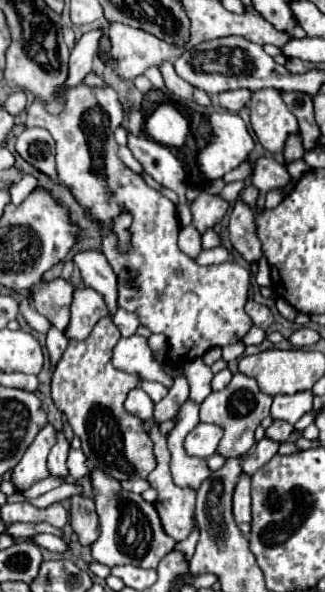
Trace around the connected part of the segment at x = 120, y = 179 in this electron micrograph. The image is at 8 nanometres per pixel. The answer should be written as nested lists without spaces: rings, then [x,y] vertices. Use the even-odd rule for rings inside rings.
[[[79,83],[67,91],[67,105],[63,115],[51,115],[43,109],[43,105],[35,99],[33,105],[27,109],[25,127],[45,127],[55,143],[57,143],[57,173],[59,181],[71,191],[75,201],[87,211],[87,219],[97,223],[103,235],[101,253],[107,257],[113,273],[117,275],[117,303],[129,313],[135,313],[143,327],[151,329],[153,333],[163,333],[169,339],[169,353],[167,359],[171,363],[187,363],[195,357],[201,357],[211,347],[225,347],[239,343],[245,333],[253,327],[251,317],[245,313],[247,303],[247,289],[249,289],[249,271],[235,261],[227,261],[221,265],[199,265],[195,259],[187,257],[177,247],[179,235],[179,219],[175,205],[161,195],[159,191],[151,189],[135,171],[131,171],[123,161],[117,157],[117,141],[115,129],[121,127],[127,119],[127,109],[121,103],[117,91],[111,85],[89,87],[87,83]],[[127,211],[133,217],[129,227],[131,243],[127,249],[119,247],[119,237],[113,231],[113,219]]]

